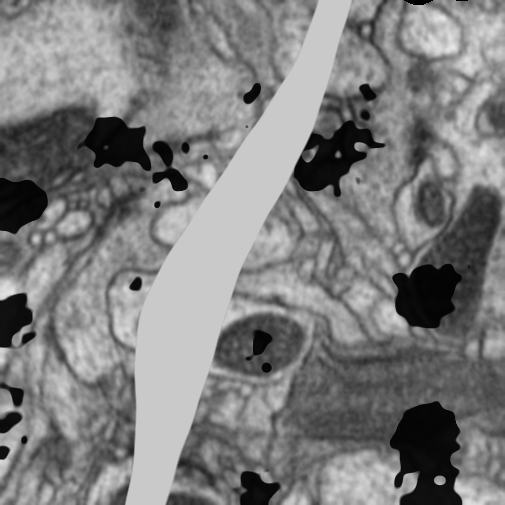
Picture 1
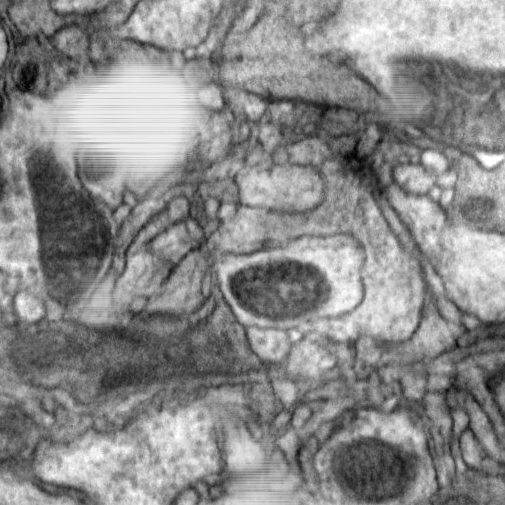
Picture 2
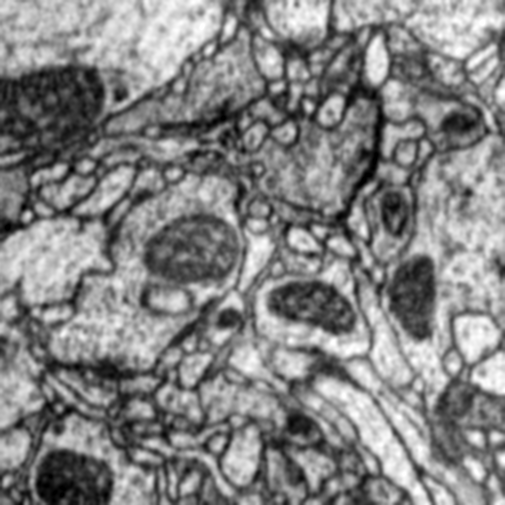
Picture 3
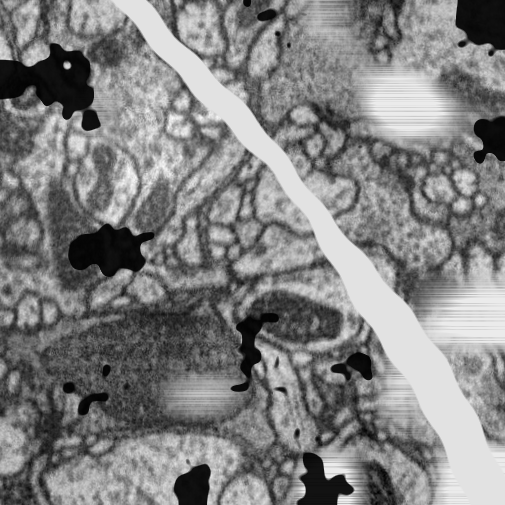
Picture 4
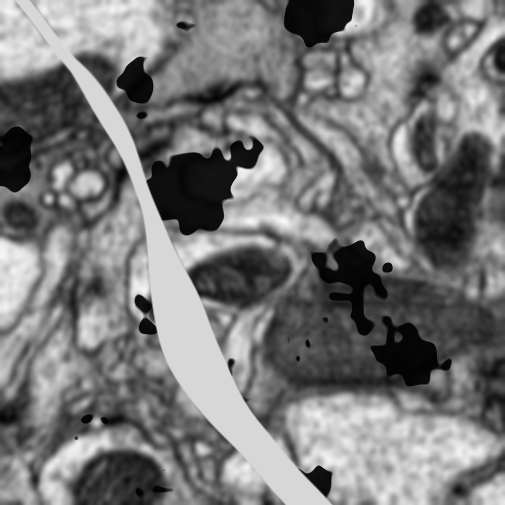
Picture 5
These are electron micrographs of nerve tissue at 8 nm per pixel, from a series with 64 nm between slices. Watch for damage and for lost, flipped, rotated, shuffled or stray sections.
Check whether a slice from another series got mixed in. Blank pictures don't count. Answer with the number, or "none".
none

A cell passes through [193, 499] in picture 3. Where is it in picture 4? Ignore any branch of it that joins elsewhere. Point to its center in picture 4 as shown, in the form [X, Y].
[280, 485]

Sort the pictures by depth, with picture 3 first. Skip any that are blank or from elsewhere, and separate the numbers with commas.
3, 2, 1, 5, 4

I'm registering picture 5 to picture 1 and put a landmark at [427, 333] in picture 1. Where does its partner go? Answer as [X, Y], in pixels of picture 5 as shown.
[426, 278]

